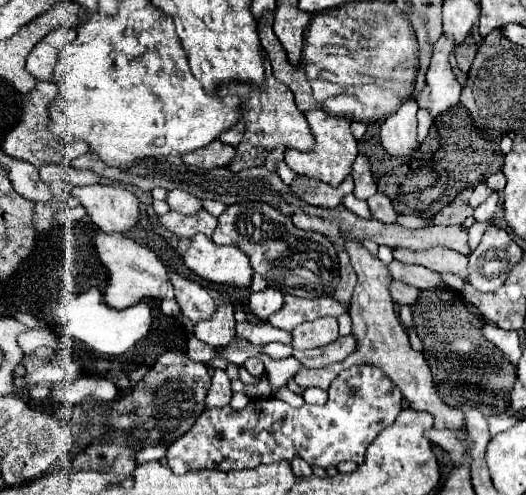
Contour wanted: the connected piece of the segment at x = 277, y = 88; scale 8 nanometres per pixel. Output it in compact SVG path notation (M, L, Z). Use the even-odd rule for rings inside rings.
M265 62L265 64L267 64L265 66L265 84L255 86L255 84L231 82L231 84L219 86L219 90L217 90L219 96L233 94L233 96L239 96L239 100L241 100L239 110L241 110L241 118L245 122L245 136L243 136L241 144L237 146L235 158L231 160L229 170L233 170L233 172L265 164L267 154L273 148L277 148L279 144L283 144L285 148L297 148L297 150L311 150L311 146L315 146L315 138L309 130L305 114L297 110L291 90L285 84L277 82L275 76L271 74L269 62Z

